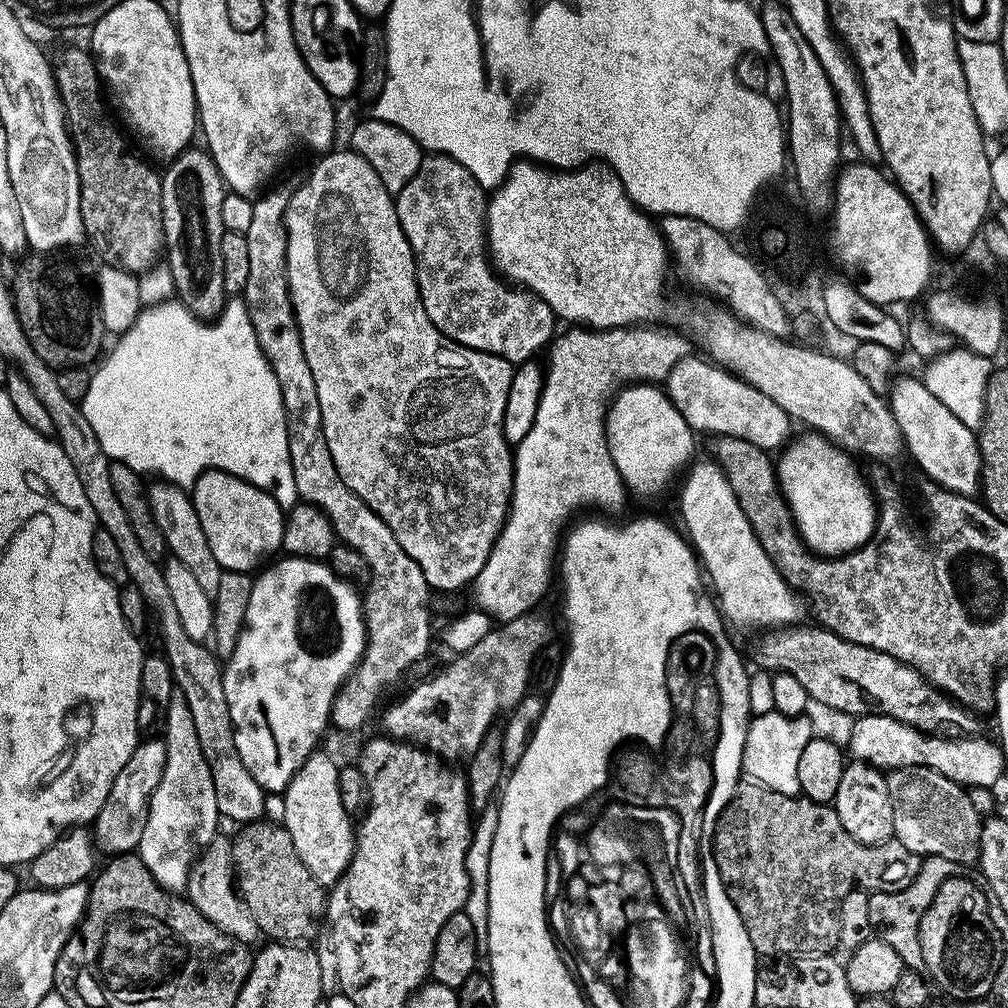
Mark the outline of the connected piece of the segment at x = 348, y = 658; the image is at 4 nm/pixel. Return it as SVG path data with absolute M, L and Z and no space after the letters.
M293 556L283 559L277 559L275 563L265 567L255 577L252 593L250 594L250 610L246 614L246 622L244 623L244 633L241 634L238 646L234 650L231 660L227 661L226 671L223 673L226 702L230 706L230 718L234 726L234 742L238 746L238 754L242 758L242 762L246 762L246 770L250 770L250 774L254 774L258 786L262 786L265 793L268 794L272 794L272 792L277 792L277 794L287 792L288 787L294 782L294 778L302 770L302 766L306 766L308 759L316 755L321 747L320 739L323 738L324 731L327 728L329 730L332 724L332 708L335 706L336 696L339 695L347 680L355 674L355 670L363 661L370 643L366 604L362 596L356 593L356 588L350 581L343 580L328 565L328 562L320 558Z

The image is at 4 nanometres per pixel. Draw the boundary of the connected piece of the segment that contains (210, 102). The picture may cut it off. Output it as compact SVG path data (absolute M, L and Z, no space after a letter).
M224 4L224 8L228 8L228 12L216 12L216 8L208 8L208 16L196 16L196 20L192 20L192 24L178 24L178 31L180 44L184 47L184 53L190 62L190 74L196 91L198 124L202 129L202 136L208 139L206 151L216 163L216 169L220 171L220 177L224 179L225 185L235 195L248 198L253 195L251 192L258 191L271 178L272 171L280 164L280 159L287 152L294 151L299 144L309 144L314 151L320 152L319 154L328 154L333 151L332 143L336 140L335 106L337 107L337 105L334 103L333 96L324 89L322 82L318 82L318 78L314 78L314 74L308 68L304 55L296 45L294 30L290 26L283 30L267 30L268 32L266 32L261 24L267 23L269 19L266 13L260 12L260 8L252 8L252 4Z

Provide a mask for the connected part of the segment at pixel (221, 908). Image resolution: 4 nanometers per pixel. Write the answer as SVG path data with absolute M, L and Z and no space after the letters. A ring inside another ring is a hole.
M224 834L217 835L208 845L202 859L195 865L192 878L188 881L186 896L192 899L193 906L200 911L197 913L209 924L213 924L226 935L233 936L238 942L255 946L259 940L262 940L262 933L258 922L254 922L250 910L239 894L236 883L236 862L232 858L233 847L231 839L227 840Z

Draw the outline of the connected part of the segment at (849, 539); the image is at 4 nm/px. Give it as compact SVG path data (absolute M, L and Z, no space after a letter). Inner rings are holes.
M808 434L801 440L793 439L783 449L778 463L779 484L792 517L796 519L796 530L801 540L815 555L821 558L835 558L856 552L872 543L878 523L878 500L868 489L860 468L851 460L849 453L840 444L825 435Z

